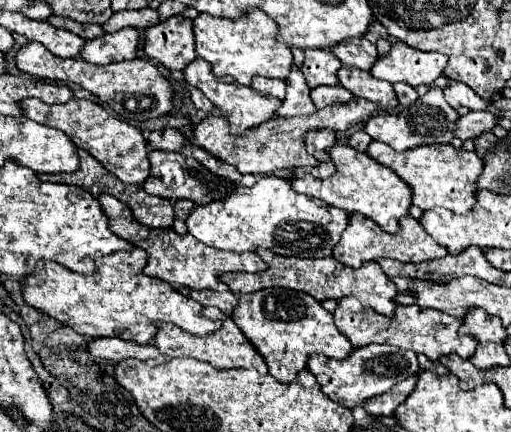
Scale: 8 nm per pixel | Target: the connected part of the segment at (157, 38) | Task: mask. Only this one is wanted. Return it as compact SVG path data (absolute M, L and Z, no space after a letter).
M172 16L148 28L144 34L144 54L168 70L182 70L196 58L192 20Z

